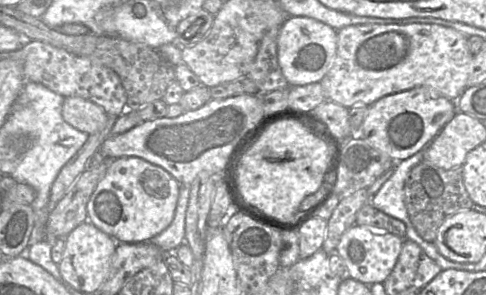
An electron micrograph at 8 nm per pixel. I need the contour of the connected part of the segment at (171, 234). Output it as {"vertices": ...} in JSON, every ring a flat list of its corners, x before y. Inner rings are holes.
{"vertices":[[181,185,175,214,170,225,150,241,164,253,174,253,175,249,185,241,185,216,190,197,190,185]]}

